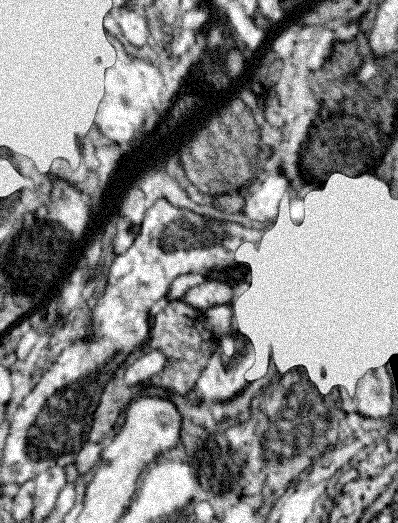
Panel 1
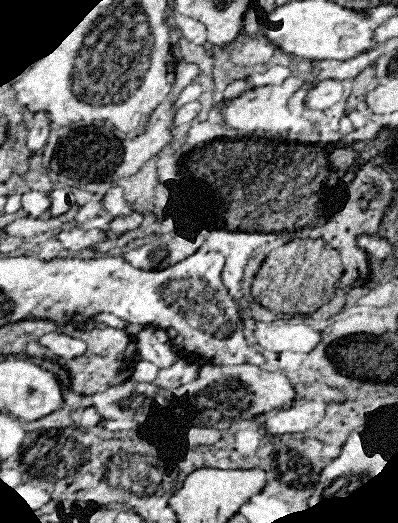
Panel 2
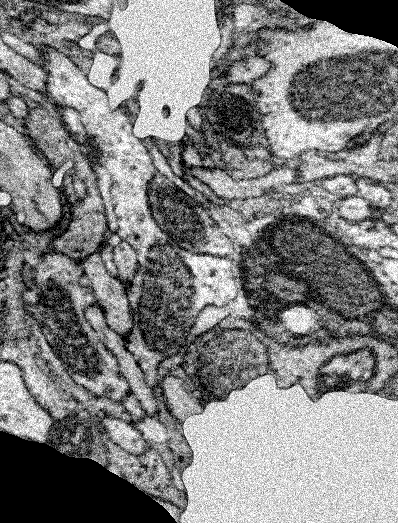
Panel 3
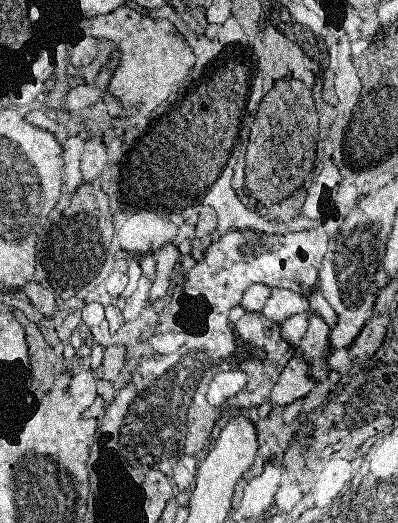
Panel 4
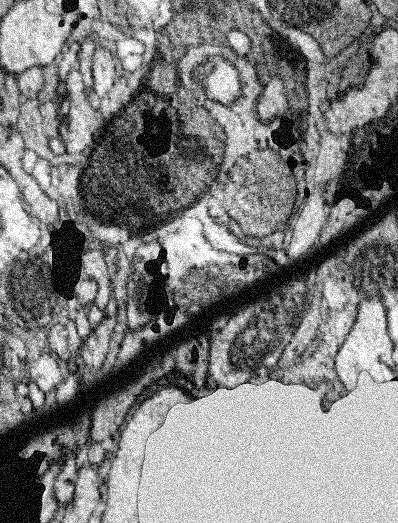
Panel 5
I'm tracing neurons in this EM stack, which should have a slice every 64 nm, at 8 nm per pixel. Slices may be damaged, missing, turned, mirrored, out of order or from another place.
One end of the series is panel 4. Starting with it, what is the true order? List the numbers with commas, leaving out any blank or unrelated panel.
4, 1, 2, 5, 3

